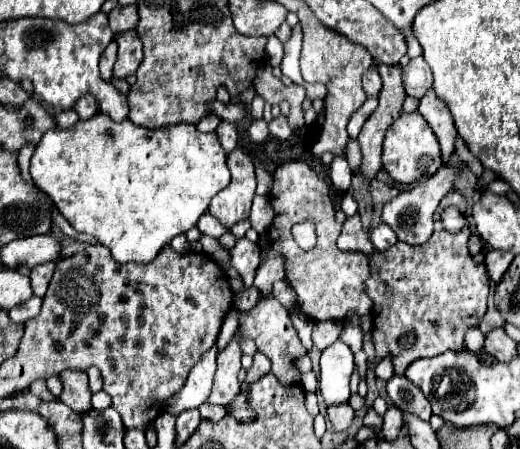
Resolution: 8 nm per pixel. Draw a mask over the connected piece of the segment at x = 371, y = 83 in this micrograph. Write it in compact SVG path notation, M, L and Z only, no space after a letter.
M370 67L370 71L362 77L362 87L364 87L364 91L366 91L368 97L376 97L380 93L382 83L380 83L378 71L374 71L374 67Z

